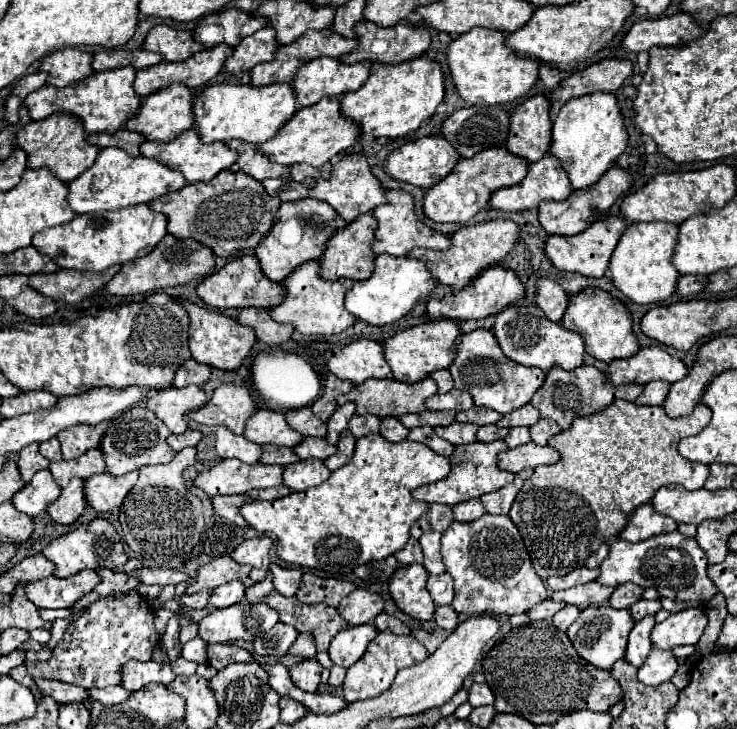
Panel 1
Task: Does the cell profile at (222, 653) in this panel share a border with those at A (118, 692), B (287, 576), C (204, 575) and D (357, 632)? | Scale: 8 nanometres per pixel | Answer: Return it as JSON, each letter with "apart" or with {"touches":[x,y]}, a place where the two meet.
{"A":"apart","B":"apart","C":"apart","D":"apart"}

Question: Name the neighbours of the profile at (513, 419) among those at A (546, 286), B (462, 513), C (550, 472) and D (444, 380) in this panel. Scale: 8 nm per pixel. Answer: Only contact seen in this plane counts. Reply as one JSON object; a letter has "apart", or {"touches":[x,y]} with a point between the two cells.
{"A":"apart","B":"apart","C":"apart","D":"apart"}

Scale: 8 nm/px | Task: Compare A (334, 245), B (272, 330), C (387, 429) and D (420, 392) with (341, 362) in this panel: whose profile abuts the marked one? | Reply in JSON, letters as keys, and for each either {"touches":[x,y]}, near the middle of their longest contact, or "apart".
{"A":"apart","B":"apart","C":"apart","D":{"touches":[372,378]}}

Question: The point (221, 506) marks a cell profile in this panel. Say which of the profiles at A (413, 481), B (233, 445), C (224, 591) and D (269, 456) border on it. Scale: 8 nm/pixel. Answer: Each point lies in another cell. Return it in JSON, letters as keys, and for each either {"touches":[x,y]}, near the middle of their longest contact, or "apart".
{"A":{"touches":[242,515]},"B":"apart","C":"apart","D":"apart"}

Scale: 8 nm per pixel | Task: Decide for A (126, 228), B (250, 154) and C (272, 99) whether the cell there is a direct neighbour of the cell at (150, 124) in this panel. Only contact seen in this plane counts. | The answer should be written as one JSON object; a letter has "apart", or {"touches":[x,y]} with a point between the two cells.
{"A":"apart","B":"apart","C":{"touches":[192,111]}}

